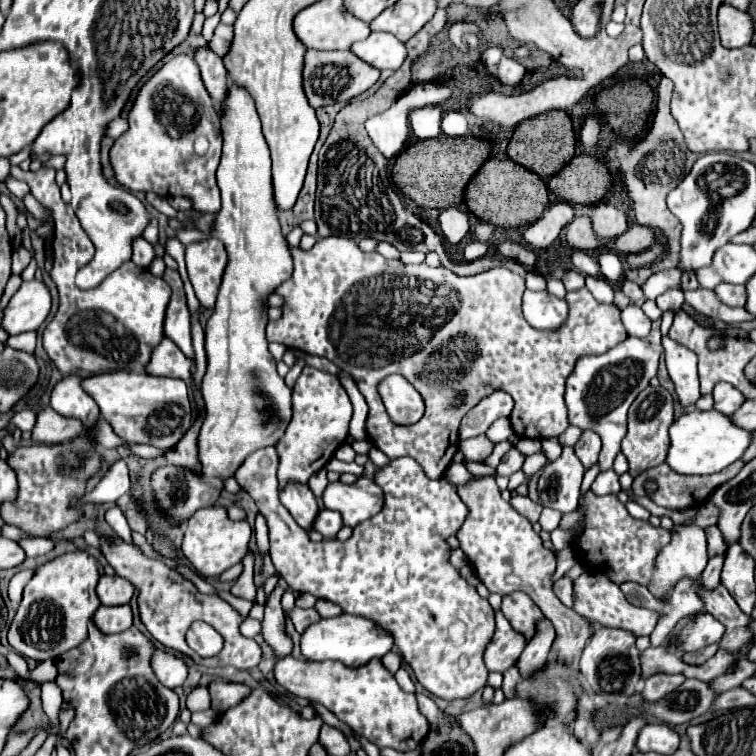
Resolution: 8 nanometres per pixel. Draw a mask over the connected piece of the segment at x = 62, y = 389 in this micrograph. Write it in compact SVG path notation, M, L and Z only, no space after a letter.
M70 374L62 382L58 382L52 392L50 404L58 414L80 418L88 426L92 426L100 416L96 402L90 400L90 396L82 390L80 374Z

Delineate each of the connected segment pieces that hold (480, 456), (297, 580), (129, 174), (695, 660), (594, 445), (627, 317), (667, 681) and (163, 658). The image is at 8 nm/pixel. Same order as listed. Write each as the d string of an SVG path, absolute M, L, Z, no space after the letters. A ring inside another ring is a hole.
M482 434L482 436L476 436L476 438L460 440L458 448L464 454L465 459L482 464L492 454L494 444Z
M260 448L250 454L242 466L234 472L234 480L244 492L248 492L258 510L266 516L270 528L270 556L276 572L288 582L294 592L308 592L316 598L338 604L346 614L366 616L384 626L416 674L416 680L434 696L442 700L468 700L486 686L486 666L482 654L494 636L494 610L488 600L482 598L474 586L470 586L460 572L448 562L450 546L446 538L456 536L466 520L466 504L458 498L456 486L444 480L426 478L424 470L410 456L394 458L388 466L376 470L374 482L384 492L384 510L374 518L360 522L346 542L336 538L312 542L308 532L302 530L290 512L278 500L278 454L276 448Z
M174 56L166 62L142 88L140 94L128 114L130 130L122 134L110 150L110 162L116 172L116 180L128 190L156 192L160 196L184 196L192 202L192 208L200 214L216 214L220 210L220 190L216 186L216 168L222 152L222 136L220 136L220 118L214 110L214 100L208 94L206 106L206 88L198 70L198 64L190 56ZM198 136L206 136L210 148L204 156L194 152L194 140Z
M708 646L708 648L700 650L700 652L688 652L688 654L684 654L682 660L684 660L686 664L694 664L694 666L698 666L698 664L706 662L706 660L708 660L710 656L714 656L714 654L716 654L716 648L714 648L714 646Z
M586 430L586 432L582 434L582 438L578 440L578 444L574 446L576 456L580 458L580 462L582 462L584 470L588 470L588 468L592 468L592 466L596 464L598 454L600 454L600 444L602 444L602 442L600 442L598 434L594 434L594 432Z
M630 304L622 310L622 322L628 330L630 336L640 336L640 338L646 338L648 332L650 332L650 318L642 312L640 306L636 304Z
M656 674L652 678L646 680L644 684L644 690L642 690L642 696L648 700L648 702L656 702L658 698L674 692L686 678L684 676L666 676L666 674Z
M154 648L154 654L152 654L152 670L156 674L156 678L168 686L168 688L176 688L176 686L182 686L186 676L188 676L188 668L184 664L184 660L176 658L174 654L168 654L160 648Z

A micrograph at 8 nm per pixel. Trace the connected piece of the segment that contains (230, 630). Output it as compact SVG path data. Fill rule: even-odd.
M114 536L112 544L108 544L106 540L100 538L100 546L104 552L104 558L116 570L116 574L128 578L138 588L140 618L142 618L144 626L148 628L148 632L160 644L164 644L166 648L172 648L176 652L188 654L196 664L204 664L204 666L212 666L212 668L214 666L236 666L238 670L248 670L260 663L262 658L260 646L252 638L244 638L238 630L244 616L238 610L234 610L226 600L222 600L220 596L208 596L208 594L198 592L198 588L188 578L184 578L180 572L164 566L164 562L160 562L156 558L148 558L146 554L142 554L142 550L138 546L126 544L118 536ZM194 620L202 620L202 622L210 624L224 638L224 648L220 654L216 654L212 658L202 658L186 644L186 628L190 628L190 624Z

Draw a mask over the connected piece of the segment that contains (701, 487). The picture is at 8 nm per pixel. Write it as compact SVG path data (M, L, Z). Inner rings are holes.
M742 460L740 462L734 462L730 464L726 470L720 470L718 474L710 474L710 476L690 476L690 474L674 474L674 470L670 470L670 466L662 464L662 466L656 466L652 470L646 470L644 474L640 474L638 478L634 478L634 484L632 484L632 490L636 496L650 496L650 500L662 508L686 508L686 506L692 506L692 508L698 508L702 506L708 496L724 482L728 482L730 478L734 478L740 470L742 470ZM648 480L654 480L656 482L656 490L654 492L646 492L644 484Z

